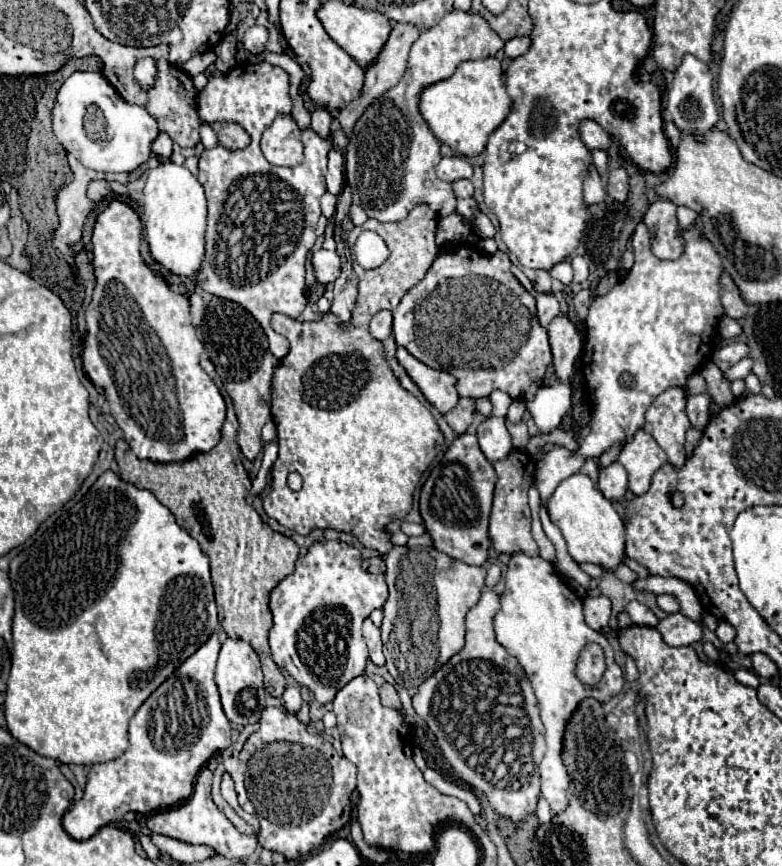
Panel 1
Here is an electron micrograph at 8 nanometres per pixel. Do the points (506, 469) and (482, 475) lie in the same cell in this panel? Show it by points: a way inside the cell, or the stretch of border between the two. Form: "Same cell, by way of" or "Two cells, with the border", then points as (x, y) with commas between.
Two cells, with the border (491, 550), (492, 544), (491, 539), (489, 538), (488, 527), (492, 508), (492, 501), (494, 498), (494, 489), (497, 481), (497, 475), (492, 463)

